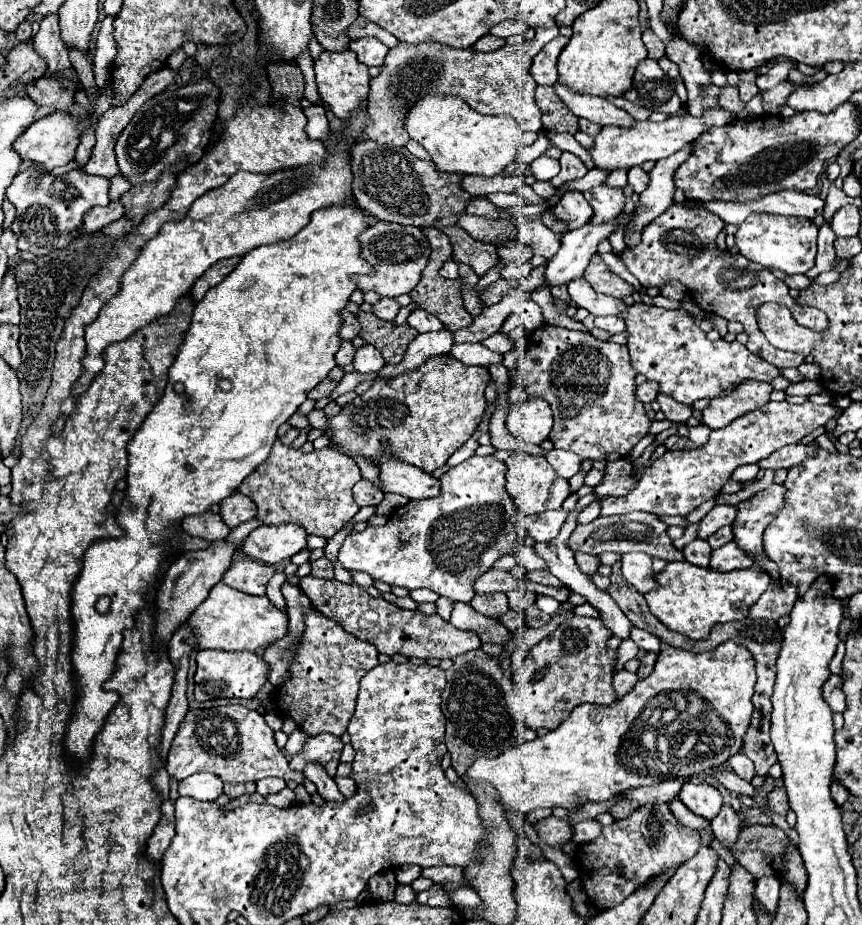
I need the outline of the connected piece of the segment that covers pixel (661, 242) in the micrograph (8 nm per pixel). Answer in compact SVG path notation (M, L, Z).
M672 204L668 212L662 212L656 220L652 220L652 224L648 224L648 228L642 230L642 242L638 246L624 250L622 260L644 288L662 286L668 280L678 280L684 286L688 286L692 300L706 314L716 314L726 320L740 322L748 334L748 350L760 356L762 360L768 360L776 368L800 366L804 362L804 356L794 352L780 352L764 338L756 324L756 310L766 302L788 304L796 322L814 330L824 330L828 326L824 312L820 312L818 308L798 306L794 298L788 294L788 286L764 266L752 264L750 260L744 260L744 256L740 254L722 252L716 246L716 236L722 228L724 222L704 208Z

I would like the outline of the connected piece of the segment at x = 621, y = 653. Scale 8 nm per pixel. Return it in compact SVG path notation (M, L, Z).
M622 640L620 648L618 648L618 658L616 658L616 670L622 670L624 664L632 658L636 658L638 654L638 646L632 640Z

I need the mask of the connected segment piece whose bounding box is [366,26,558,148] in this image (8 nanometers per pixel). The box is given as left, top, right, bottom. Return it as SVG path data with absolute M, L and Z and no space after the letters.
M558 26L552 28L536 28L536 38L534 40L524 40L518 46L504 46L496 52L476 52L474 48L444 48L442 44L404 44L400 42L396 48L392 48L384 60L382 74L370 80L370 98L368 98L368 110L370 110L370 126L366 128L366 136L378 144L386 146L396 146L402 148L408 144L410 136L404 130L404 116L412 104L416 104L418 96L428 96L428 94L454 94L460 96L470 108L474 108L480 114L506 114L512 116L522 130L532 130L540 132L540 108L534 104L534 90L536 82L530 76L530 66L532 58L542 50L544 44L548 44L552 38L558 36Z

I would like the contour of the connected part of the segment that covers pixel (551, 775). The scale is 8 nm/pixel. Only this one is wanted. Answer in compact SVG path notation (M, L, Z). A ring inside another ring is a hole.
M732 640L722 642L712 652L692 654L688 650L664 646L652 674L640 680L632 692L610 706L580 704L560 728L538 736L532 742L514 744L498 758L478 758L466 772L472 780L486 780L496 786L500 804L506 810L528 814L536 808L578 808L586 802L606 802L638 786L658 784L672 778L690 778L714 770L742 750L744 732L750 726L752 696L756 686L754 656L746 646Z

